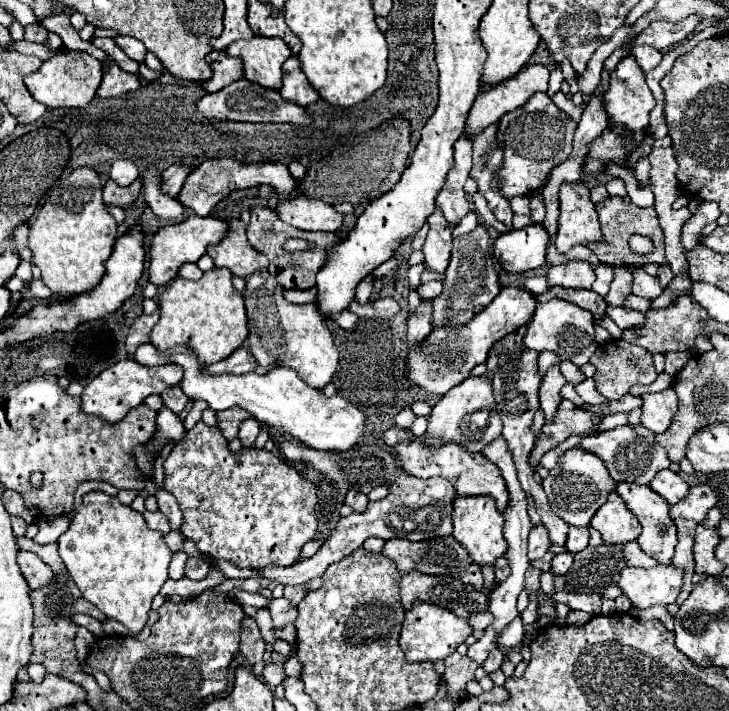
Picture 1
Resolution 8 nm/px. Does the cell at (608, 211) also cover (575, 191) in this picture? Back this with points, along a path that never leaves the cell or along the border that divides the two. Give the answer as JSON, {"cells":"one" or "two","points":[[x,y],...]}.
{"cells":"two","points":[[583,244],[585,242],[596,243],[602,240],[601,222],[599,221],[599,216],[596,212],[595,205]]}

